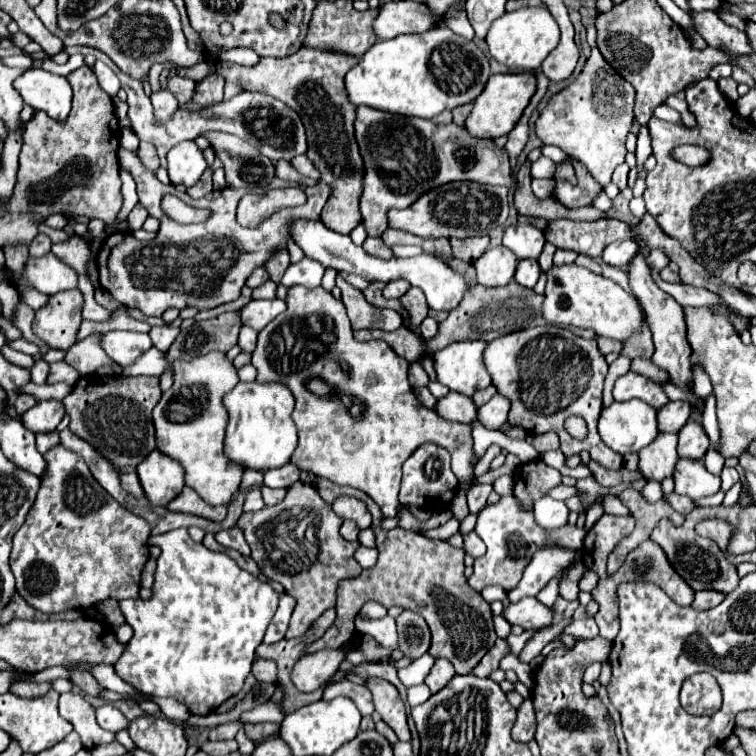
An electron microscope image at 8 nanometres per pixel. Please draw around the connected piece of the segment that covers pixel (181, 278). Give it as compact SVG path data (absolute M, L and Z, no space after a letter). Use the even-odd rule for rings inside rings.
M120 149L118 159L120 167L128 169L134 175L140 203L152 217L160 221L160 229L150 243L138 241L129 232L112 233L102 243L96 261L100 271L100 285L118 303L126 307L136 307L144 315L162 315L170 307L196 307L198 311L204 311L228 301L236 301L250 273L256 267L262 267L272 251L288 247L288 241L292 241L292 231L288 231L288 227L292 227L292 219L320 219L320 211L330 197L330 185L324 181L318 181L312 187L296 183L296 187L306 191L308 201L304 205L280 209L260 227L246 229L236 223L236 205L246 193L243 189L226 187L222 191L212 191L202 199L192 199L188 193L178 191L174 185L160 183L152 171L142 167L134 151ZM168 193L186 199L186 203L192 207L210 209L212 217L206 223L196 225L180 225L170 221L160 209L160 201Z

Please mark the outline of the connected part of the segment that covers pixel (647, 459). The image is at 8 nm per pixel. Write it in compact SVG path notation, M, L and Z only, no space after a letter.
M660 433L648 447L644 447L644 451L640 451L638 471L646 481L664 481L666 477L672 477L678 463L676 443L678 435Z

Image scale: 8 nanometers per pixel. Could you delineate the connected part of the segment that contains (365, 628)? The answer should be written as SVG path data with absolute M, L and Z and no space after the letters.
M356 617L356 629L360 633L368 633L372 635L378 643L382 643L384 647L388 647L390 651L398 649L398 631L396 631L396 621L392 617L384 617L384 619L360 619Z

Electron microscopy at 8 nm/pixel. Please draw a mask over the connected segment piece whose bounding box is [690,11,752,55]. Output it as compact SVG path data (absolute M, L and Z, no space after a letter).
M690 11L690 19L692 25L696 27L696 31L706 39L706 43L710 47L726 47L728 51L736 53L736 55L744 55L744 53L752 53L748 39L742 31L726 25L720 15L716 11Z

